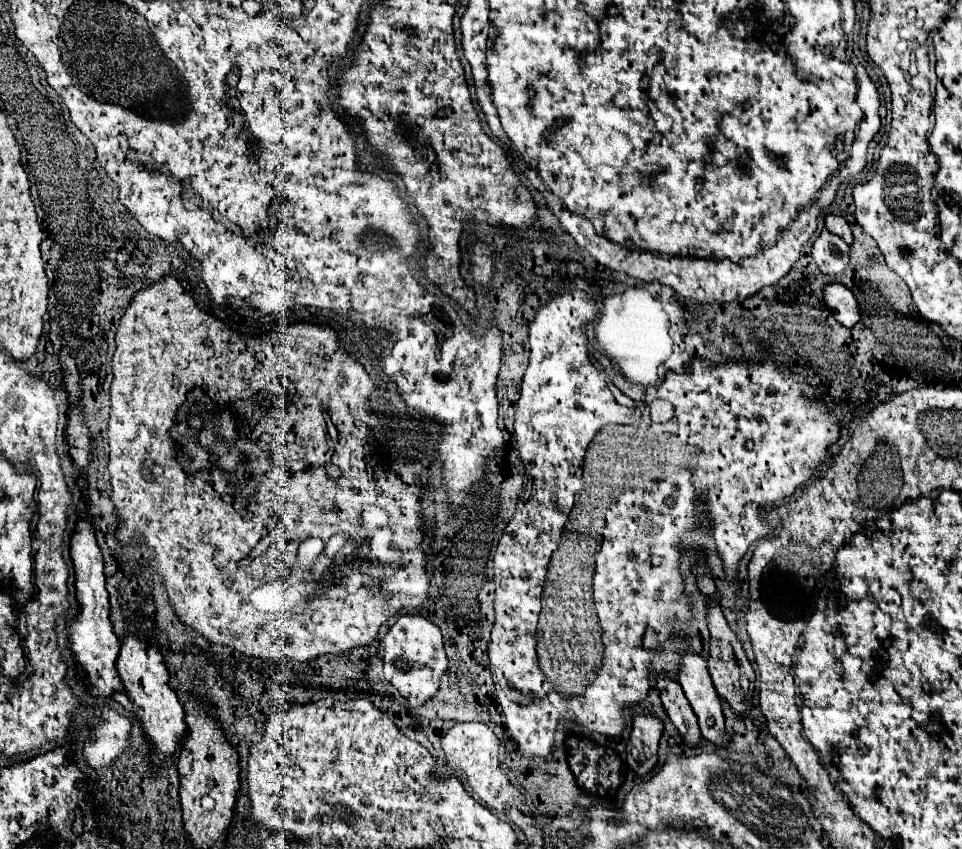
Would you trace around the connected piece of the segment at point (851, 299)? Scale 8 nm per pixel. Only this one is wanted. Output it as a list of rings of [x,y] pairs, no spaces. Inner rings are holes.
[[[839,283],[827,285],[825,303],[831,309],[831,313],[835,315],[835,319],[845,327],[851,329],[853,325],[857,325],[861,321],[861,305],[851,289],[847,289]]]

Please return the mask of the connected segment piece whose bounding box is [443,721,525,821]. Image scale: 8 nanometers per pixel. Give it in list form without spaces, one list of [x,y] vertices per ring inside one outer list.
[[[457,723],[455,727],[451,727],[447,731],[447,735],[443,737],[443,751],[445,751],[445,759],[447,759],[447,765],[451,769],[461,769],[465,775],[467,775],[467,781],[471,785],[471,789],[481,797],[485,799],[485,803],[491,807],[491,809],[497,809],[497,811],[503,811],[511,821],[521,821],[525,815],[523,815],[523,805],[525,805],[525,799],[523,795],[509,783],[507,775],[501,771],[499,767],[499,759],[497,759],[497,753],[499,753],[499,739],[495,737],[495,733],[485,725],[485,723]]]

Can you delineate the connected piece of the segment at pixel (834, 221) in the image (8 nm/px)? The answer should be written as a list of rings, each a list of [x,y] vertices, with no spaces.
[[[827,215],[827,217],[825,217],[825,227],[827,227],[833,235],[839,235],[841,239],[845,239],[847,245],[853,245],[851,229],[849,229],[847,221],[845,221],[841,215]]]

